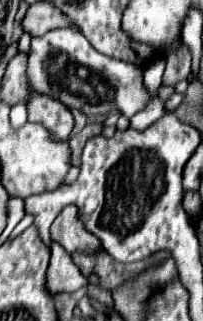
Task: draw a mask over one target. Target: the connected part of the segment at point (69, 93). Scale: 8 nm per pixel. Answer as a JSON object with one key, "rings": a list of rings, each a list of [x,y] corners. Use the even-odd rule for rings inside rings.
{"rings":[[[72,26],[50,30],[46,32],[46,36],[32,38],[26,76],[28,76],[28,88],[32,92],[48,94],[66,104],[68,108],[76,108],[84,114],[106,116],[116,106],[126,118],[130,118],[138,110],[142,110],[148,100],[140,68],[134,68],[134,64],[126,64],[122,60],[102,56],[90,46],[90,42],[82,36],[82,32],[78,32]],[[62,58],[64,64],[60,62]]]}

